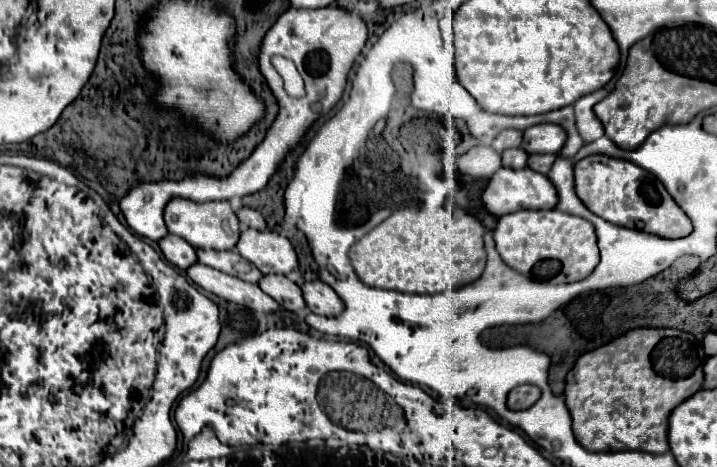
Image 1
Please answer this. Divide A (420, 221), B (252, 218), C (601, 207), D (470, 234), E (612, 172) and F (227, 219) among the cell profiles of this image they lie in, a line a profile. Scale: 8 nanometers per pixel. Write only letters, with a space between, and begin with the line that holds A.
A D
B
C E
F

